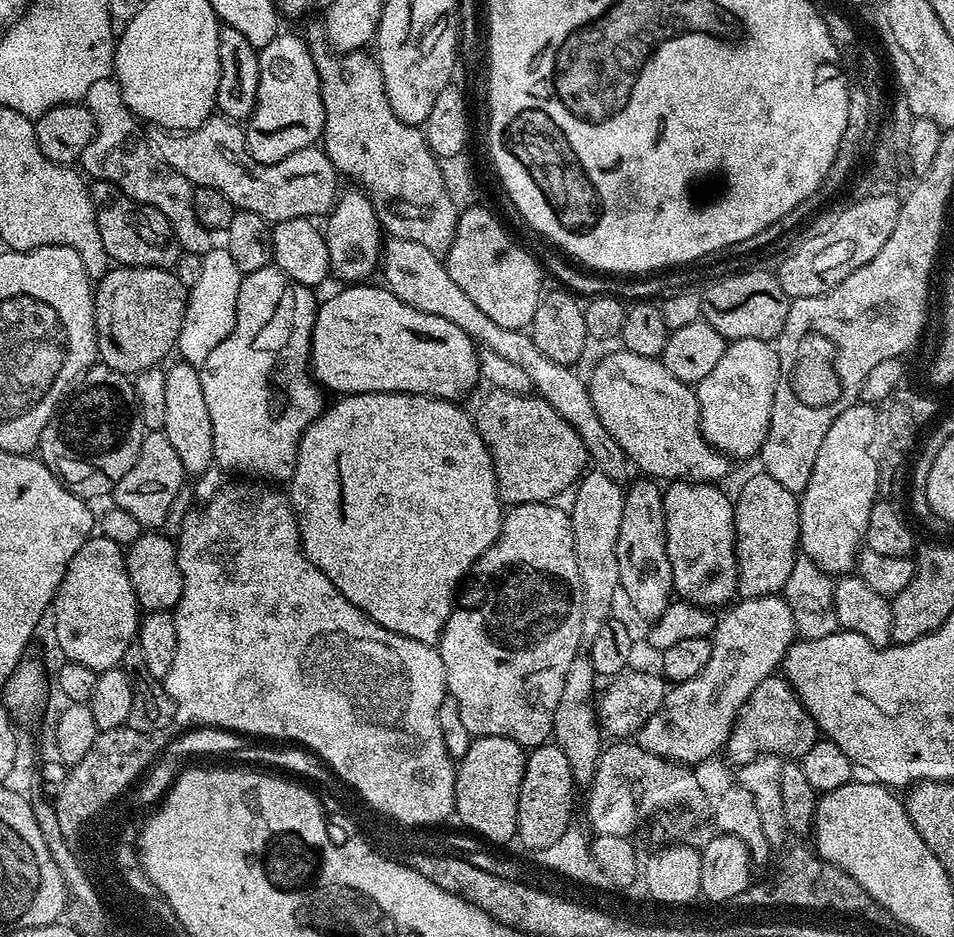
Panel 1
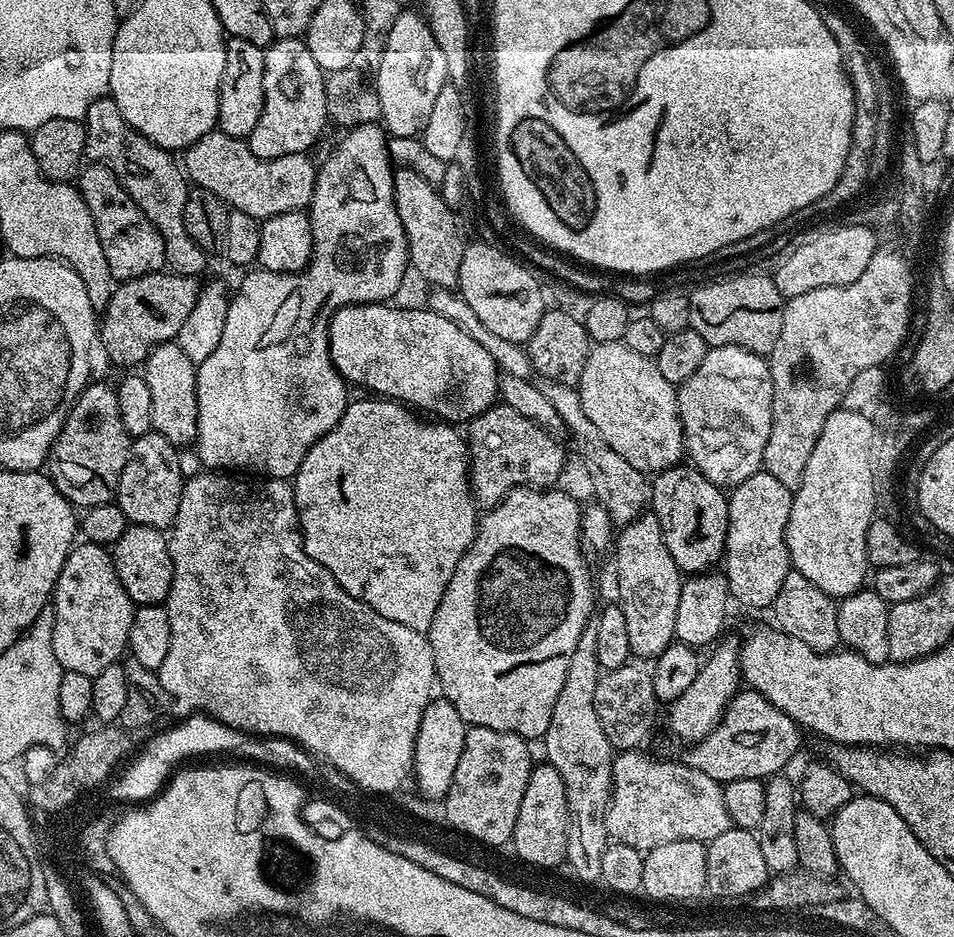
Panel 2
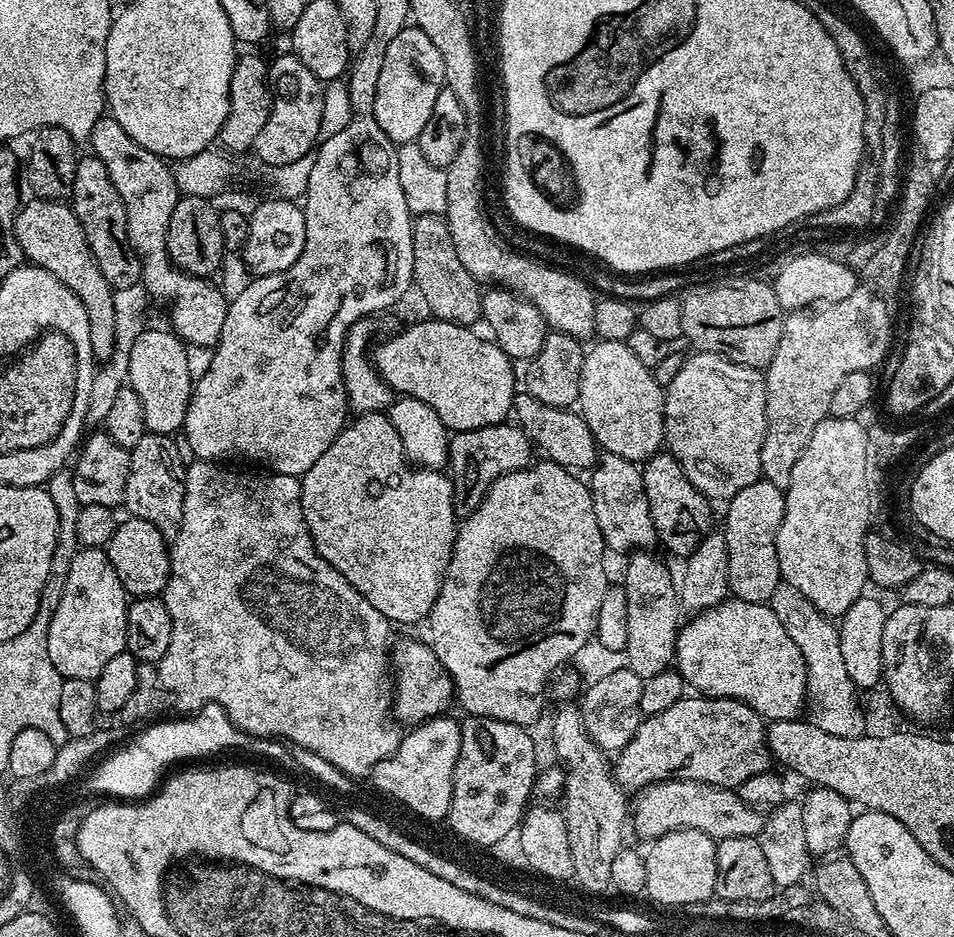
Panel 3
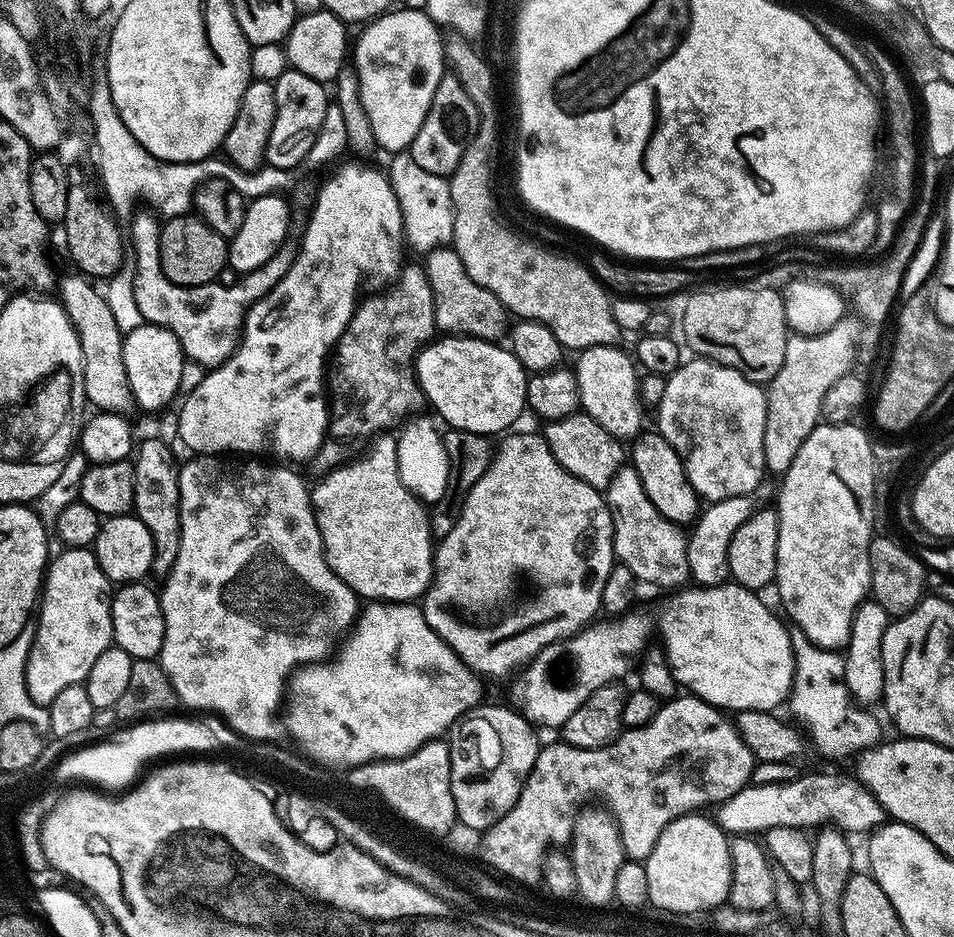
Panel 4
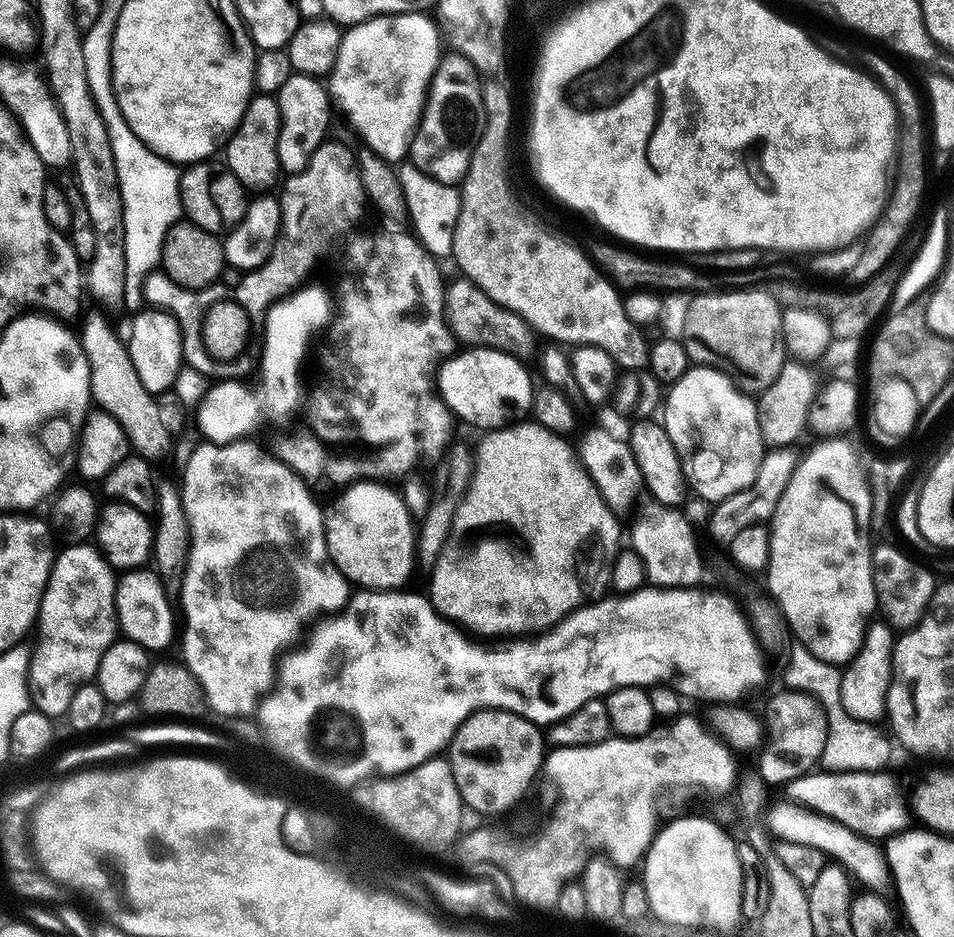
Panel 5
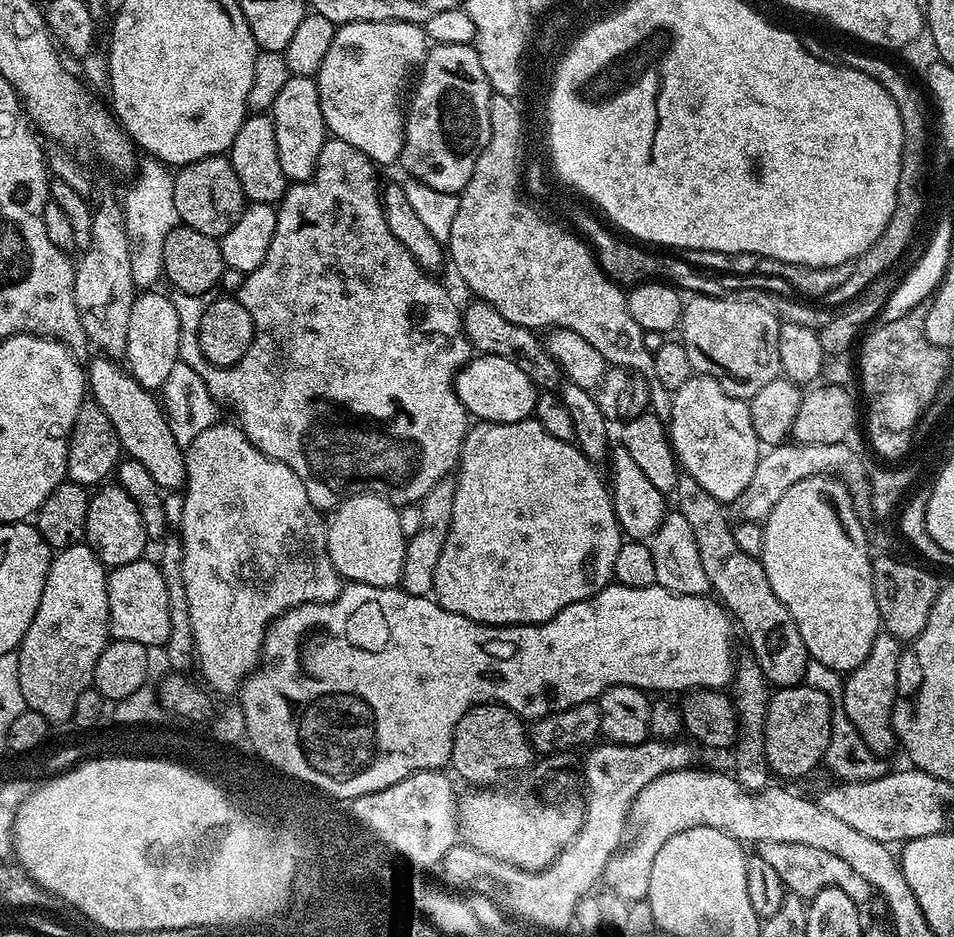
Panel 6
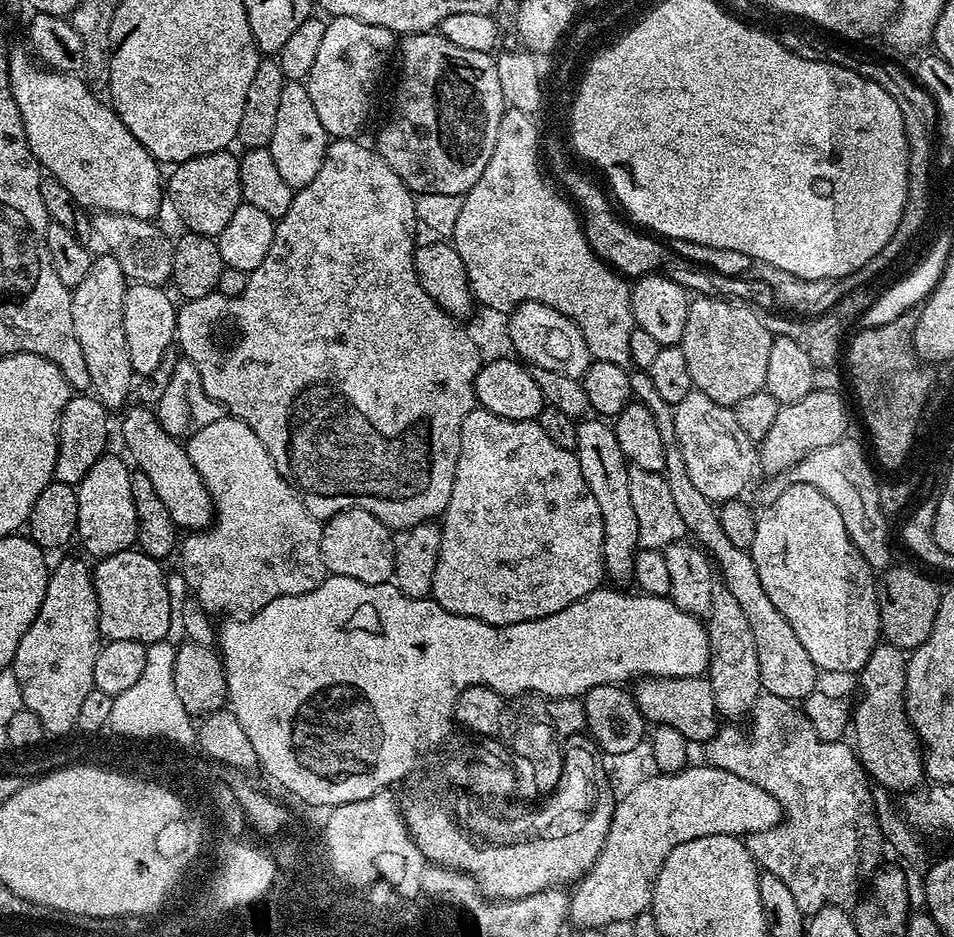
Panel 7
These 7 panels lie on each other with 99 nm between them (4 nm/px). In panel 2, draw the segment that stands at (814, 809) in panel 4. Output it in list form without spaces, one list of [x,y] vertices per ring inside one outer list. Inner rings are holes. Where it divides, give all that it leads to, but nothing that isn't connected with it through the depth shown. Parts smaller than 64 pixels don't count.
[[[641,749],[619,751],[612,762],[612,796],[606,816],[608,837],[643,854],[666,842],[686,840],[707,844],[732,827],[722,789],[721,783],[683,761],[656,760]]]

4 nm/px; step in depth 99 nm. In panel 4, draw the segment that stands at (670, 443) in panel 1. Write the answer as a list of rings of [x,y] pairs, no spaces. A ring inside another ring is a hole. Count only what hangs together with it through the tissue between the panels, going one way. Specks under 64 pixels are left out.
[[[599,344],[583,349],[574,363],[576,381],[580,391],[581,409],[594,422],[602,426],[610,435],[621,442],[631,441],[640,435],[644,424],[644,408],[640,405],[640,388],[636,385],[637,365],[633,357],[628,356],[620,346]]]

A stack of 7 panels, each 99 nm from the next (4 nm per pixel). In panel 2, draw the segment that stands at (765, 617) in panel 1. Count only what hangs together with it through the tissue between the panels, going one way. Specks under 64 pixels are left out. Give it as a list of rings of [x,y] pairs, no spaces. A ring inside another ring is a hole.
[[[721,639],[701,663],[698,678],[694,678],[694,683],[683,692],[682,698],[667,705],[668,728],[678,739],[685,740],[686,745],[693,746],[711,734],[719,726],[729,702],[741,690],[740,647],[737,642]]]

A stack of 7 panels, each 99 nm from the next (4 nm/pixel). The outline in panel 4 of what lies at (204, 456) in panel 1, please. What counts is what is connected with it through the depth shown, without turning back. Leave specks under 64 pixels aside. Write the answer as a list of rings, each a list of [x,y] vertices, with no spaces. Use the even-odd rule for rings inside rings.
[[[147,322],[139,324],[125,335],[122,358],[126,362],[126,378],[130,382],[132,400],[138,407],[156,412],[178,396],[186,357],[179,338],[169,328]]]

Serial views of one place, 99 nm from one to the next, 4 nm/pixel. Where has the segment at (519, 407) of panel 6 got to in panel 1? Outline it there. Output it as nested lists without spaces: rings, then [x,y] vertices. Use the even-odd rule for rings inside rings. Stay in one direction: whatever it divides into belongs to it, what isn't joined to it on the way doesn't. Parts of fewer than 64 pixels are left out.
[[[372,282],[344,286],[316,309],[312,331],[310,371],[316,383],[329,393],[356,396],[360,392],[405,392],[411,396],[433,396],[439,400],[463,401],[463,396],[481,379],[480,357],[474,341],[454,322],[426,314],[402,303],[386,286],[375,288]]]

